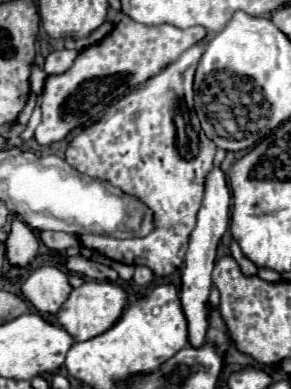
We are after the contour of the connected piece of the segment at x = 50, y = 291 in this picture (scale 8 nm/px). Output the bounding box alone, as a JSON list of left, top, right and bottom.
[23,267,71,313]

